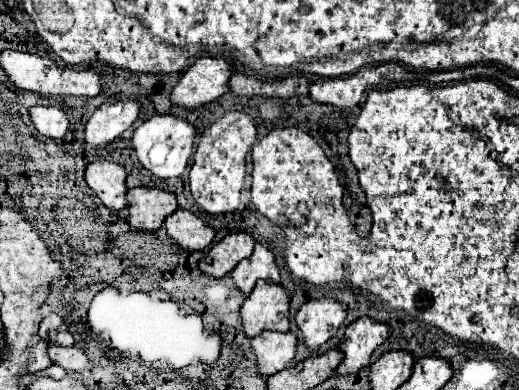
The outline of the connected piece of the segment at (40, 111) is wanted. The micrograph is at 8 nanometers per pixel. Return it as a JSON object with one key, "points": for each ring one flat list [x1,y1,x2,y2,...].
{"points":[[32,107,30,119,32,119,34,127,38,129,38,133,44,137,60,139,60,137,64,137,64,133,68,129,66,113,58,107]]}

